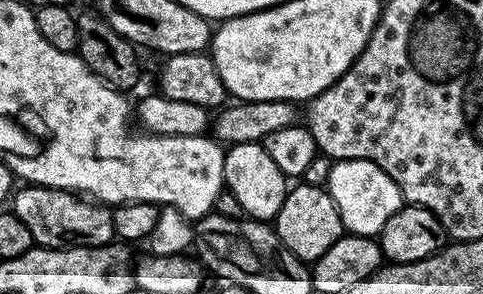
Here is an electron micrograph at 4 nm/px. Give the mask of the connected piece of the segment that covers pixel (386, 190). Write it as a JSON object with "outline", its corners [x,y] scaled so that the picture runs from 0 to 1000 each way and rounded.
{"outline":[[[762,544],[692,548],[673,636],[706,728],[712,779],[731,803],[783,806],[797,755],[805,755],[812,728],[839,694],[805,592]]]}

